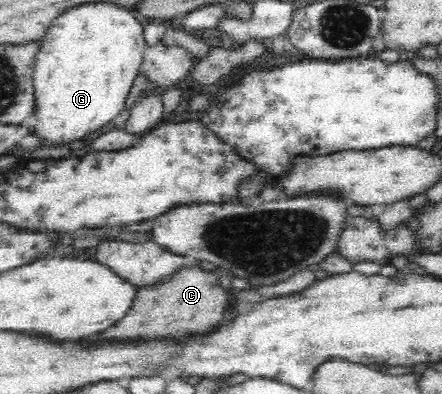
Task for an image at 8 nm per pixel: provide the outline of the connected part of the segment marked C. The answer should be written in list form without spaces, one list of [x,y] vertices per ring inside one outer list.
[[[200,261],[194,265],[178,267],[172,275],[158,279],[148,285],[137,286],[138,293],[132,304],[132,311],[126,313],[120,323],[108,327],[108,331],[100,333],[108,339],[152,339],[162,335],[177,335],[184,333],[204,333],[216,327],[220,321],[226,319],[229,310],[229,291],[220,283],[220,277],[215,271],[203,269]]]

